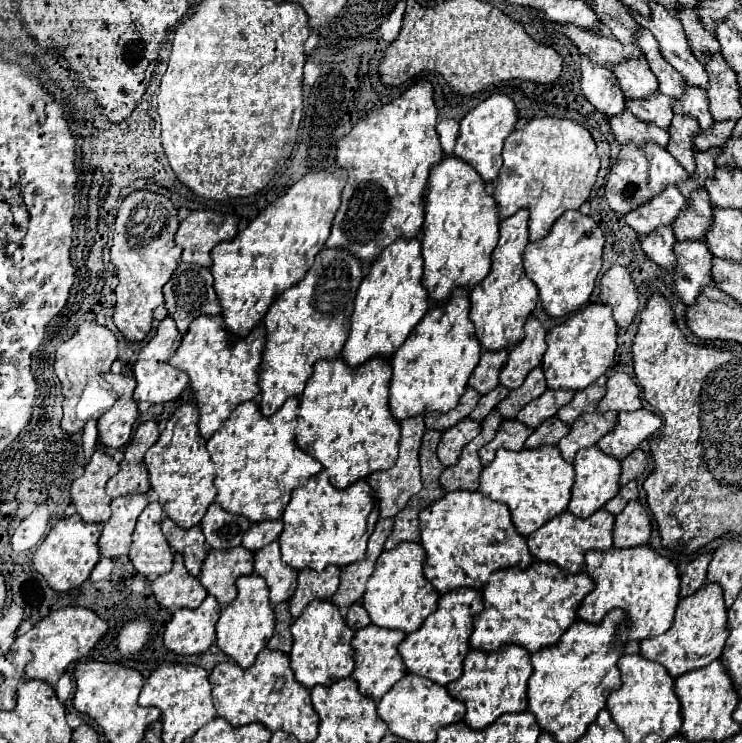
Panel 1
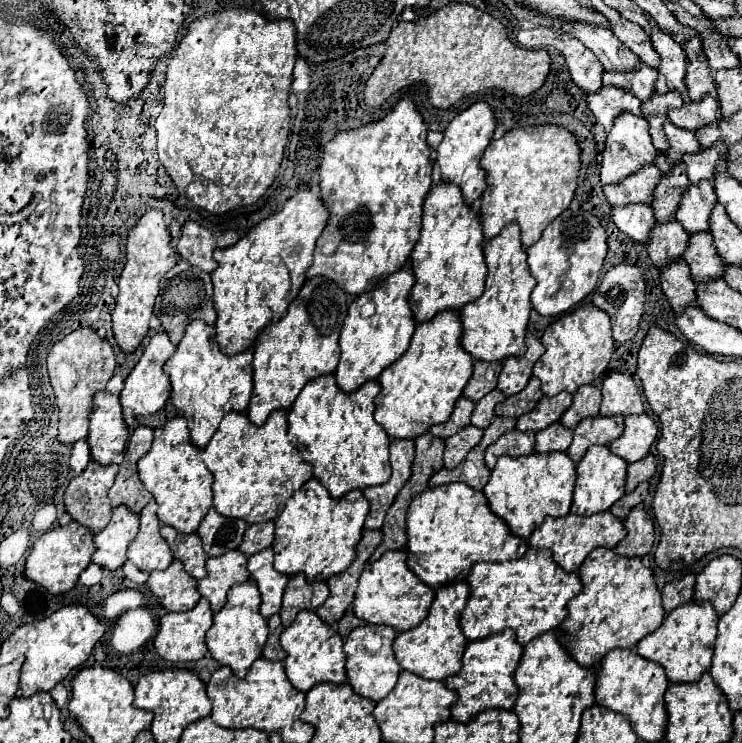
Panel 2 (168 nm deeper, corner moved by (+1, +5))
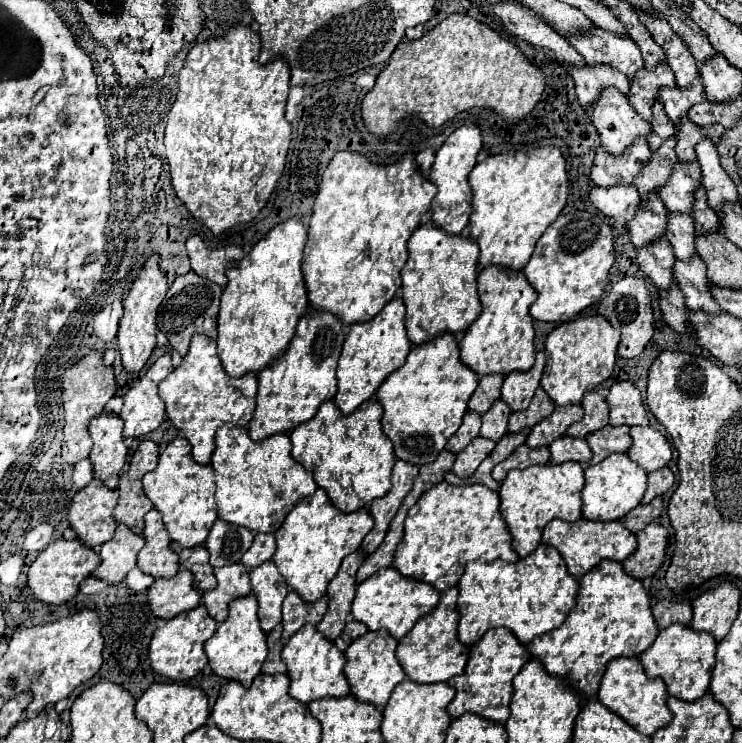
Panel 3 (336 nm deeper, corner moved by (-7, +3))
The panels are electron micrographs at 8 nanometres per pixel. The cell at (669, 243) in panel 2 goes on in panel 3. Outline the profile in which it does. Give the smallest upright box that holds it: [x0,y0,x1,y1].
[626,192,668,248]

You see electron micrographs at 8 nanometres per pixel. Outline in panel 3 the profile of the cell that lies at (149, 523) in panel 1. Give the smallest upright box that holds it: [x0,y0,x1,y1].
[138,510,180,578]

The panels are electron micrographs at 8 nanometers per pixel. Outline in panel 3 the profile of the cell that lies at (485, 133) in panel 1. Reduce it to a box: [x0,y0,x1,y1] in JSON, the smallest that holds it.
[428,124,482,234]

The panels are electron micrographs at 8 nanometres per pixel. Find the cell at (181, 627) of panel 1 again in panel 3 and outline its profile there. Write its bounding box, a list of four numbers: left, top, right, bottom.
[148,606,216,682]

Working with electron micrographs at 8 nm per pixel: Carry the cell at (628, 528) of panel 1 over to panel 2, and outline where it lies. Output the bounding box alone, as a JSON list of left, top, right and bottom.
[616,508,654,556]

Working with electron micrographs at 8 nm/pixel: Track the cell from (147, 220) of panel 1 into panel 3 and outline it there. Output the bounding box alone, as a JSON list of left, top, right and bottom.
[116,256,168,374]

